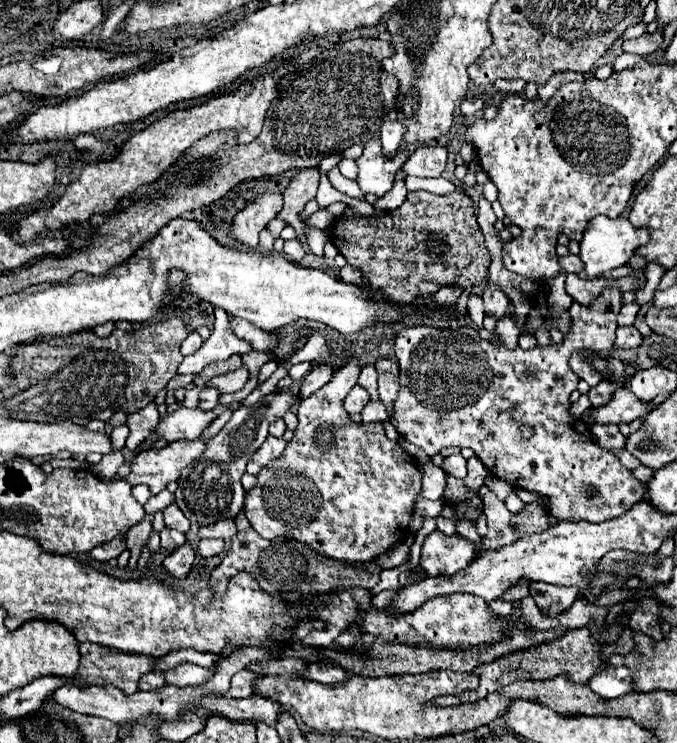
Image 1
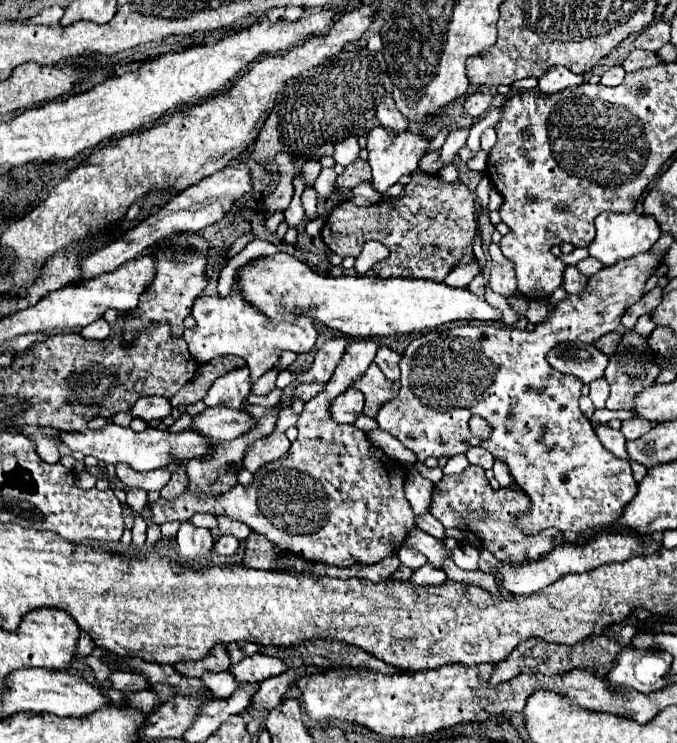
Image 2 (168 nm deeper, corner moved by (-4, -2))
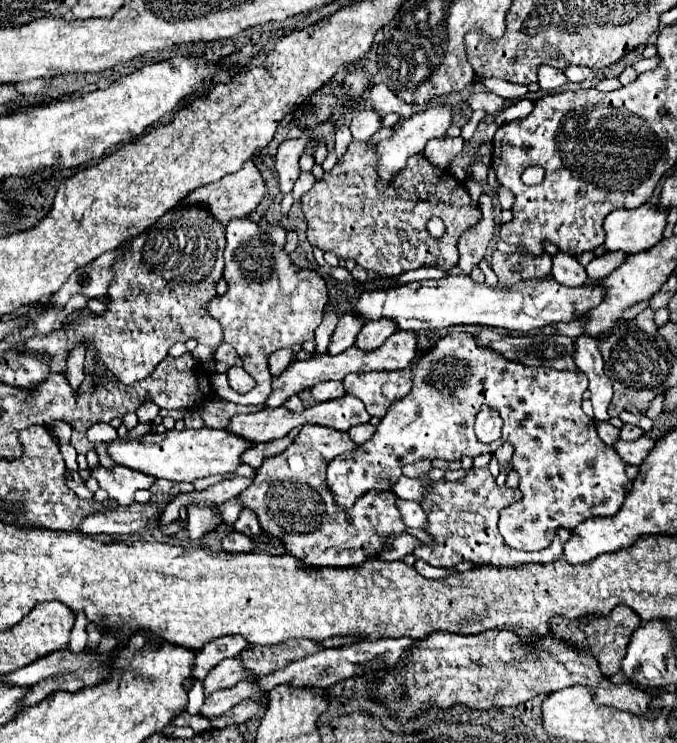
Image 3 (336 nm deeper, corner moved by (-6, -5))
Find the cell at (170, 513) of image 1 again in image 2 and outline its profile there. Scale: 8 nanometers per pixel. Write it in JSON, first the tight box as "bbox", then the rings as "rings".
{"bbox":[190,514,218,528],"rings":[[[194,514],[192,518],[190,518],[190,522],[194,524],[194,526],[202,526],[202,528],[218,528],[218,516],[214,516],[214,514]]]}

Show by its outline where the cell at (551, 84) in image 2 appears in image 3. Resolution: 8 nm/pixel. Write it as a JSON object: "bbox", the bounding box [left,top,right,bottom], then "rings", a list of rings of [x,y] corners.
{"bbox":[538,65,568,91],"rings":[[[542,65],[538,69],[538,85],[540,85],[540,89],[554,91],[554,89],[560,89],[562,85],[566,85],[566,83],[568,83],[568,79],[566,79],[564,71],[554,69],[550,65]]]}

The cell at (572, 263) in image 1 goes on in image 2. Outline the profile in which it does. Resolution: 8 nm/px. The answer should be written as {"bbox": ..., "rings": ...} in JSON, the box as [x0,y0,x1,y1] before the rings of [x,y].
{"bbox":[576,258,604,276],"rings":[[[586,258],[586,260],[582,260],[582,262],[578,262],[576,264],[576,268],[584,274],[584,276],[592,276],[592,274],[596,274],[598,270],[602,270],[604,266],[602,266],[602,262],[598,262],[596,258]]]}

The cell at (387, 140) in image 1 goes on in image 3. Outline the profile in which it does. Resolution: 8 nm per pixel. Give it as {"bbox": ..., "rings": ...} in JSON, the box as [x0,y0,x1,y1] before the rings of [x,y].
{"bbox":[370,83,414,119],"rings":[[[378,83],[378,85],[374,85],[374,87],[370,89],[370,103],[372,103],[374,111],[376,111],[380,117],[384,117],[384,115],[388,115],[388,113],[398,113],[400,119],[408,119],[408,117],[412,117],[412,113],[414,113],[412,105],[400,101],[384,83]]]}

